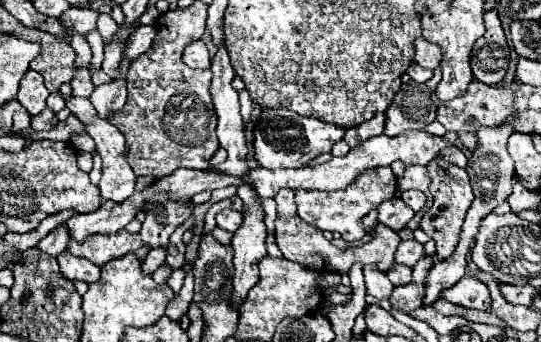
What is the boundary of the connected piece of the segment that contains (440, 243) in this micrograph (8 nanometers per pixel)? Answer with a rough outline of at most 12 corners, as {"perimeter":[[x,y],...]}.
{"perimeter":[[441,160],[427,164],[433,206],[421,230],[437,260],[459,244],[471,206],[467,172]]}

